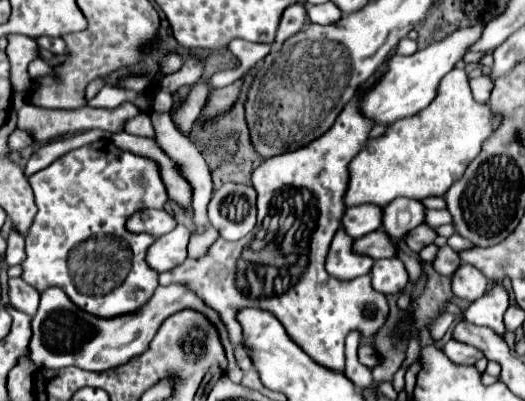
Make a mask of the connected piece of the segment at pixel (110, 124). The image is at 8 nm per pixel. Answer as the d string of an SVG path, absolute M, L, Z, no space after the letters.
M123 102L119 104L117 108L91 108L91 106L85 106L85 108L79 108L79 110L45 110L45 108L39 108L37 106L31 106L31 104L25 104L21 110L17 110L17 128L23 128L27 132L31 132L35 142L49 142L57 136L65 136L65 134L77 134L77 132L85 132L85 130L91 130L91 128L101 128L105 132L121 132L121 126L127 118L131 116L137 116L139 114L139 108L133 106L131 102Z

